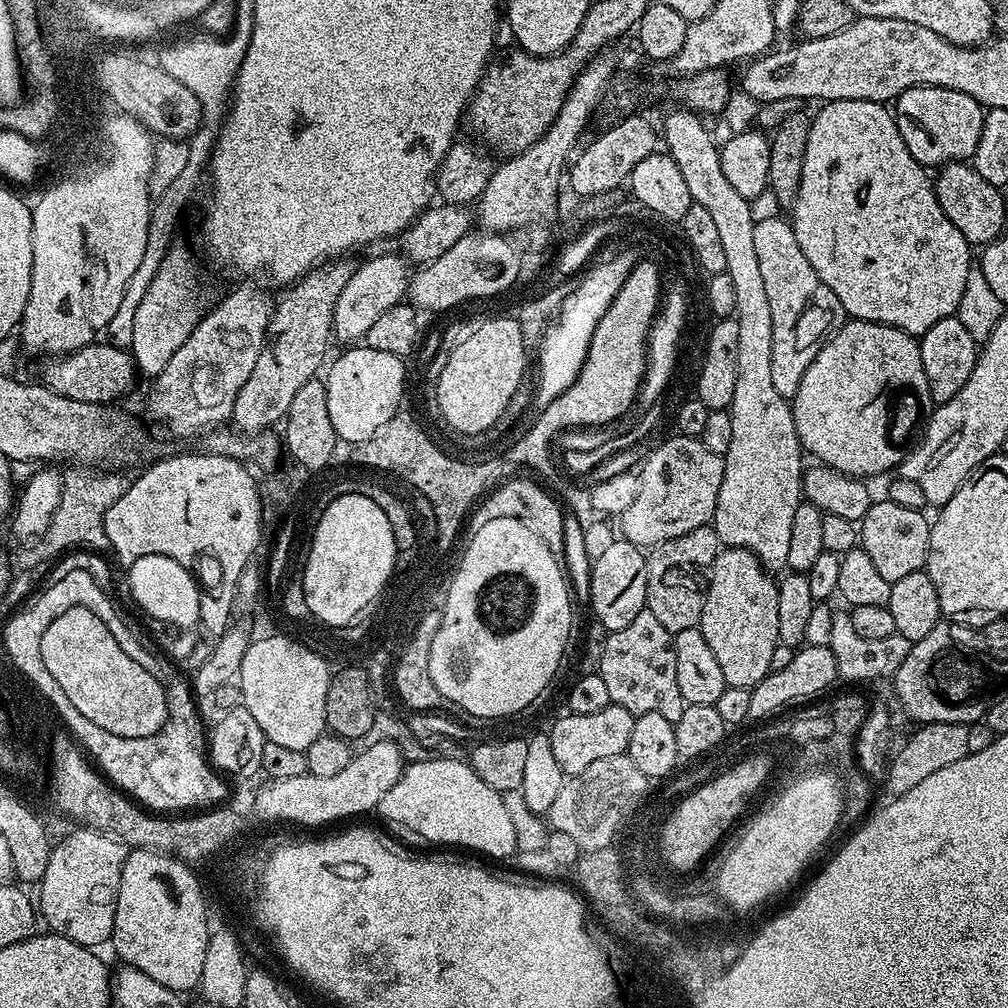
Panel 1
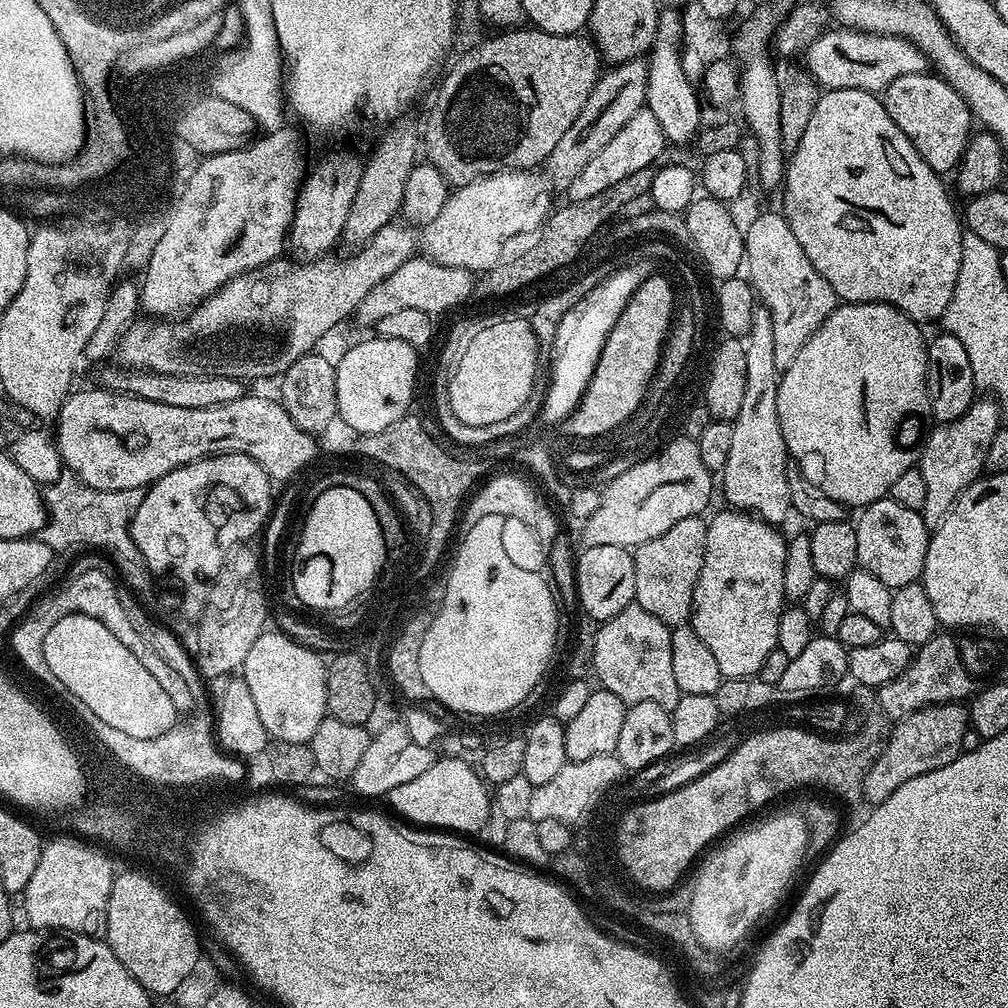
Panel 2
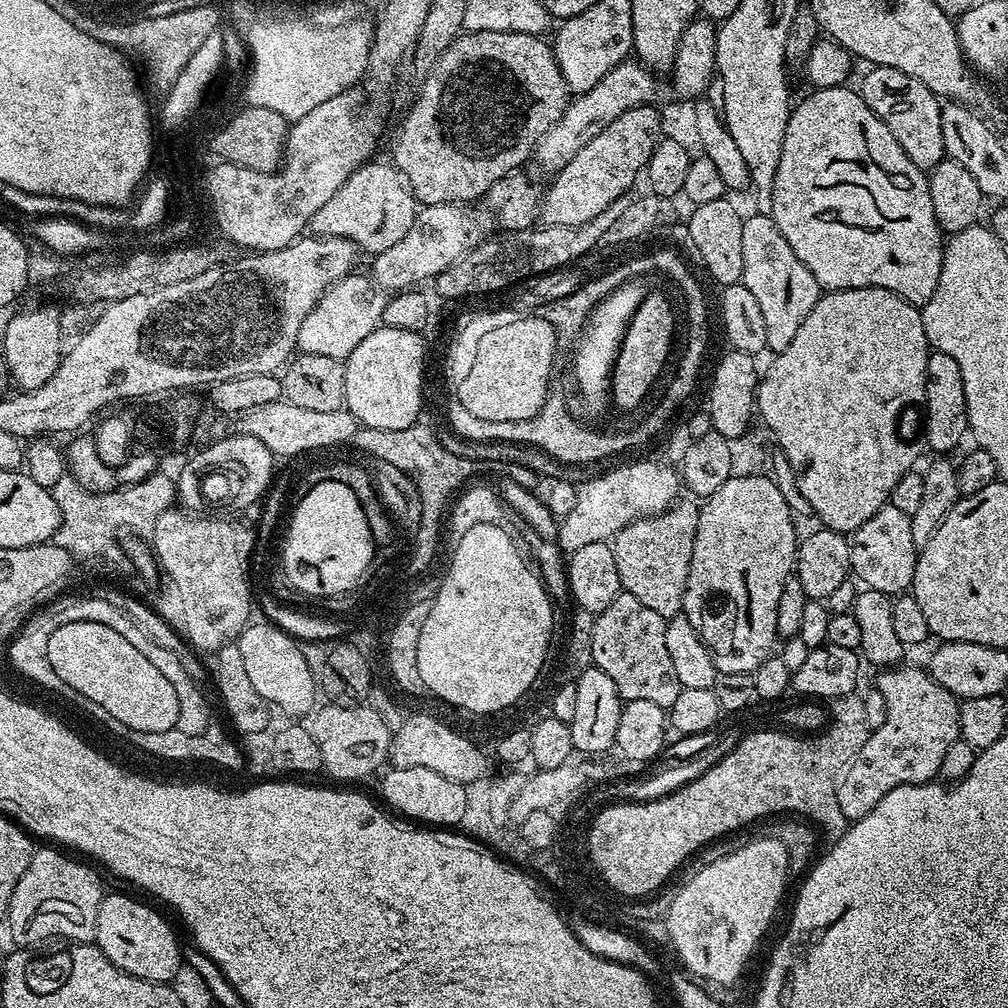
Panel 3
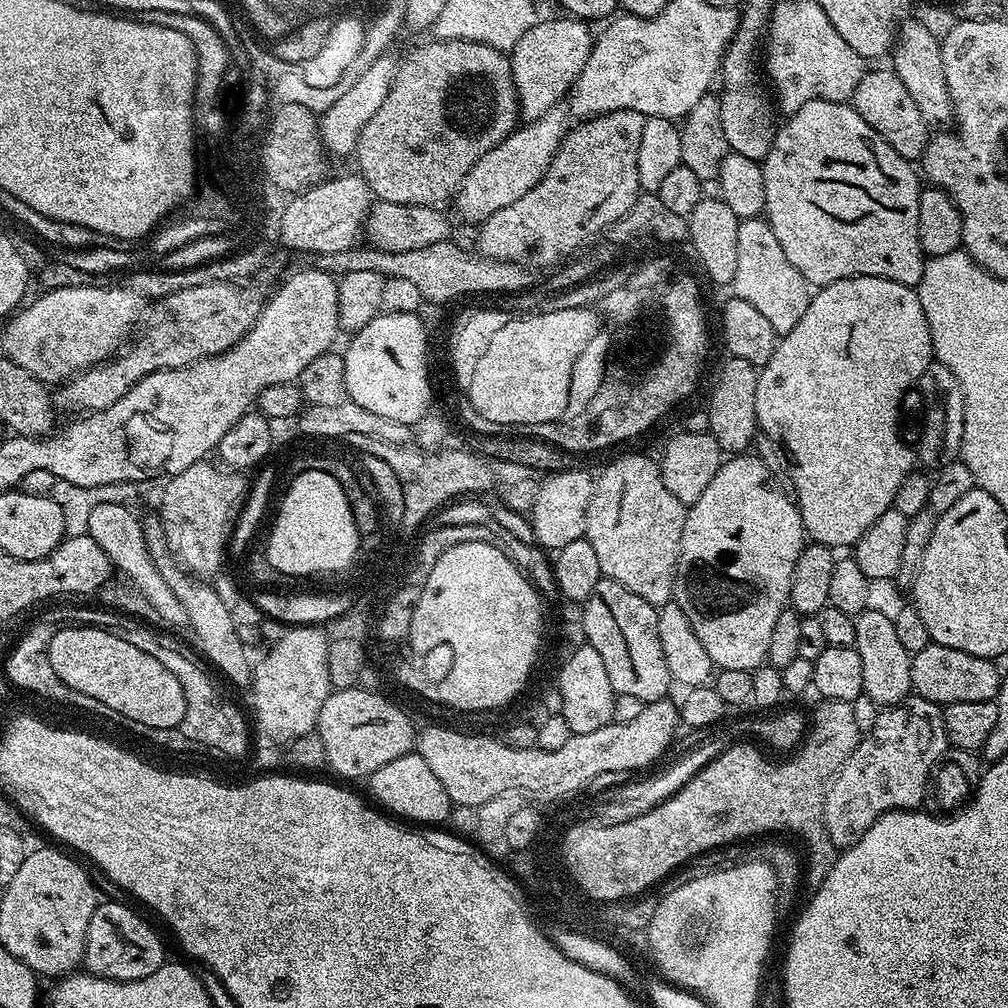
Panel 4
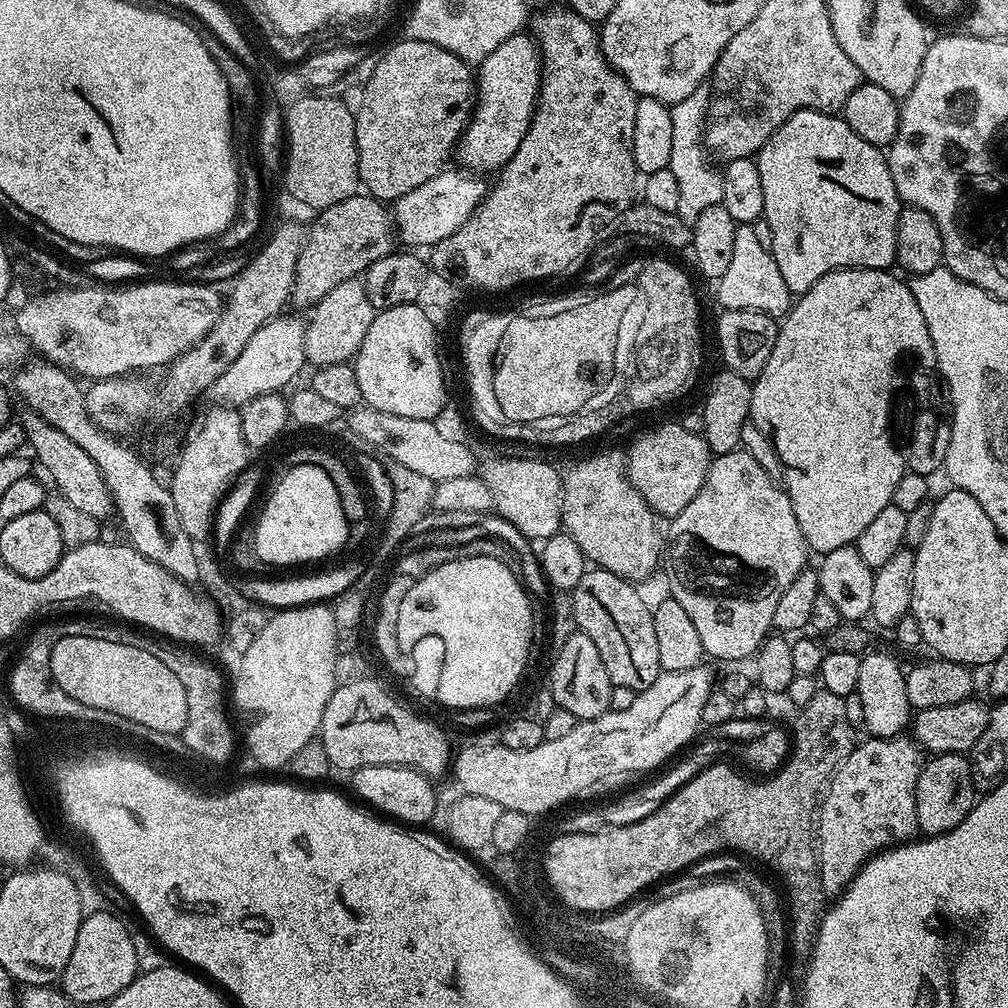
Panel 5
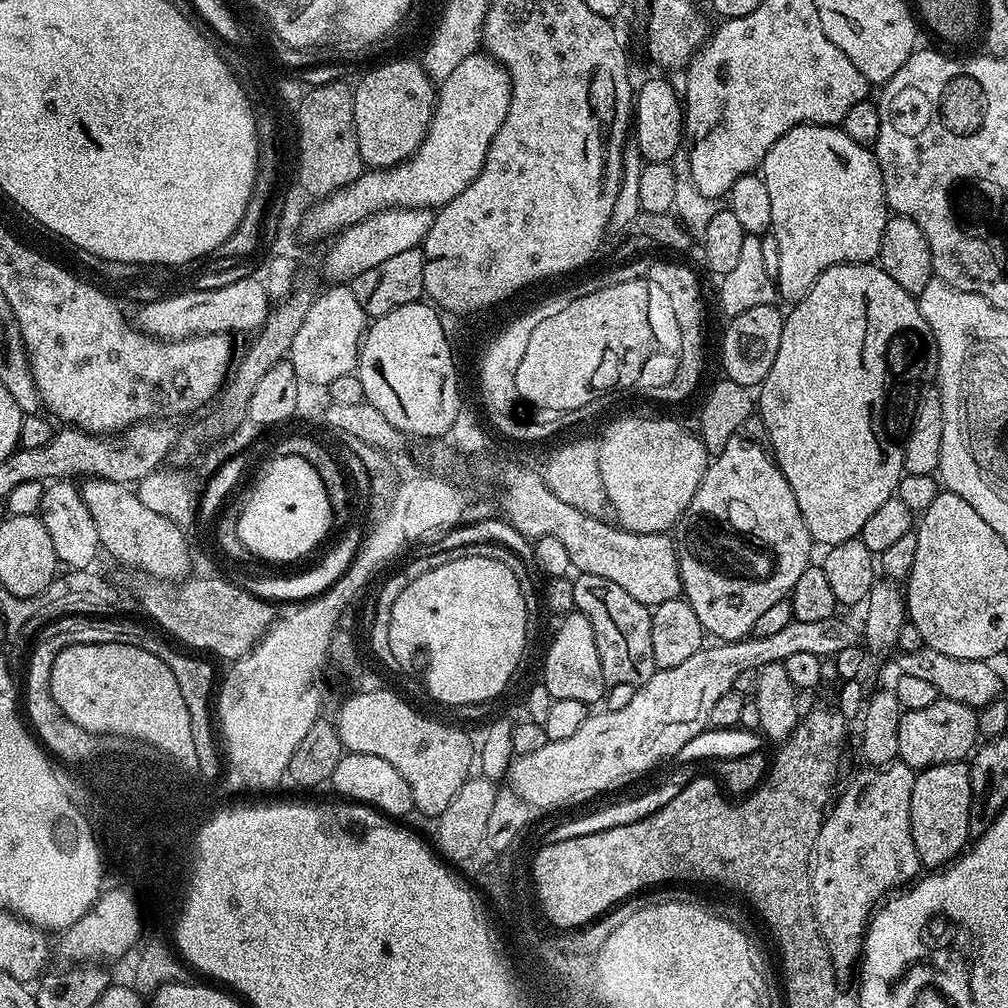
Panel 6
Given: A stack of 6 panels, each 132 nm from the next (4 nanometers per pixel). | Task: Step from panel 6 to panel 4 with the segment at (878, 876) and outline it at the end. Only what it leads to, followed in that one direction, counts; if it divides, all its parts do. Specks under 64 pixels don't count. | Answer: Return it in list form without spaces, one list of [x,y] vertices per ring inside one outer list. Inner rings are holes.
[[[909,694],[900,703],[877,711],[874,726],[861,735],[854,754],[831,777],[824,793],[824,821],[833,847],[843,850],[858,842],[882,814],[919,809],[930,770],[949,748],[941,705]]]

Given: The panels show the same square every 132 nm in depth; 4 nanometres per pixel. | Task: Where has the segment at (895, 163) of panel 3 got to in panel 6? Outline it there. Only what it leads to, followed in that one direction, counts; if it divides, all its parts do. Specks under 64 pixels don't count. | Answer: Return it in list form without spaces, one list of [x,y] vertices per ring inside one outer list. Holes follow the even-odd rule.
[[[799,124],[794,126],[766,154],[762,165],[766,190],[770,193],[770,236],[776,239],[774,279],[781,301],[801,300],[814,282],[830,266],[867,264],[880,255],[882,230],[890,209],[886,202],[882,170],[871,147],[854,142],[843,127],[830,124]]]

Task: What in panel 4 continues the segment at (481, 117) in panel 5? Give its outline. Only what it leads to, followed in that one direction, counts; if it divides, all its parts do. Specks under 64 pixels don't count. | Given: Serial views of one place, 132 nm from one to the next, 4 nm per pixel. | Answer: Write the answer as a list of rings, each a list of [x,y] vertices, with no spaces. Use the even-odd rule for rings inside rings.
[[[575,18],[536,21],[510,51],[512,81],[516,87],[518,112],[525,121],[537,120],[561,103],[572,90],[590,58],[594,32],[585,21]]]

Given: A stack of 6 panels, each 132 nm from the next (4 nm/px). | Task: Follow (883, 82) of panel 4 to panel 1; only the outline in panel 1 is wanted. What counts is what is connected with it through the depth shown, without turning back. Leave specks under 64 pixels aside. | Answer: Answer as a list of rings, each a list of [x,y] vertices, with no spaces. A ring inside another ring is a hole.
[[[911,88],[894,101],[898,134],[902,134],[906,150],[925,166],[967,161],[982,138],[984,114],[985,109],[973,96],[945,88]]]

